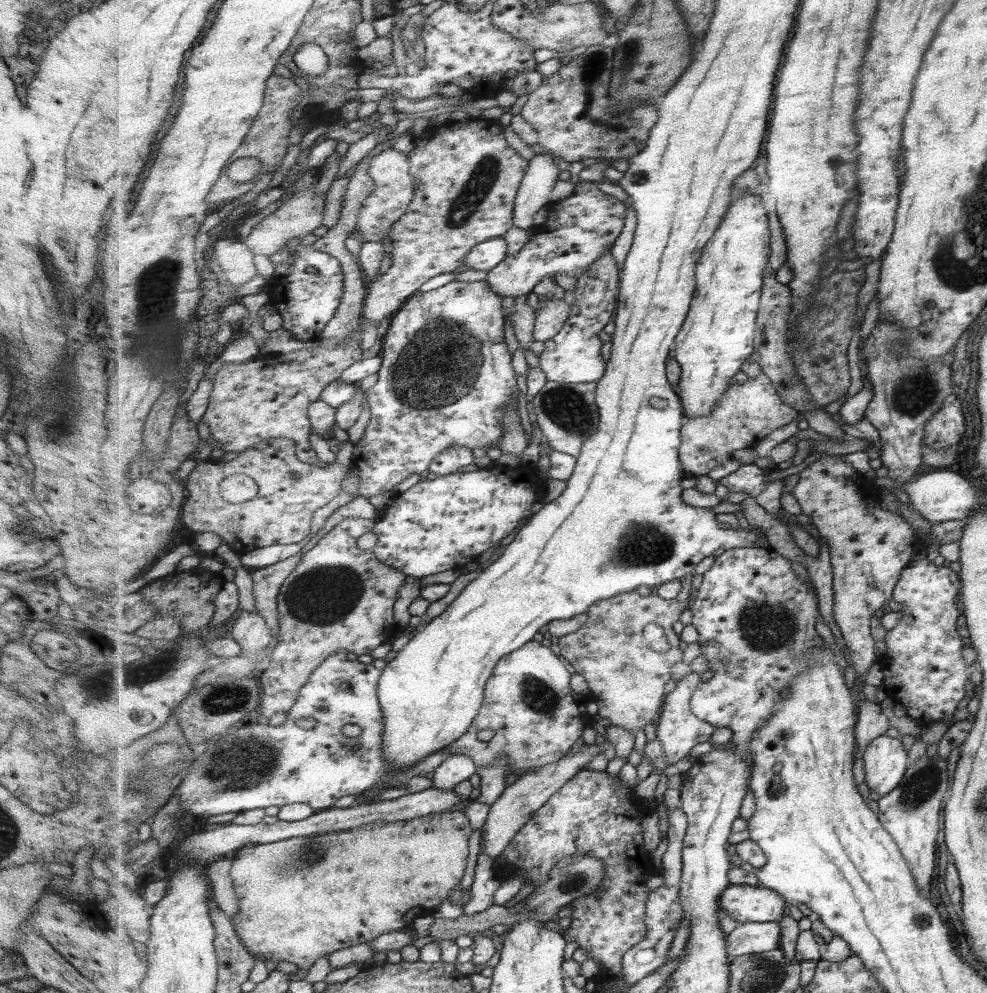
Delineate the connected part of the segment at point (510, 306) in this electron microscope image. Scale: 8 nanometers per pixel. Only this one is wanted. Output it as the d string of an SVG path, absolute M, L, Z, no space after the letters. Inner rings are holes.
M505 296L506 312L512 312L513 330L519 342L519 349L529 350L535 342L536 310L525 302L524 296Z

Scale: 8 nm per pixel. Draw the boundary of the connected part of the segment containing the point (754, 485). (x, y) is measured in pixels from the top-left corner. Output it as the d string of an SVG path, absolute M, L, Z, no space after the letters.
M748 463L741 466L739 470L722 477L719 483L724 485L730 492L745 491L749 496L757 498L761 492L767 488L770 474L767 474L763 468L759 468L754 463Z

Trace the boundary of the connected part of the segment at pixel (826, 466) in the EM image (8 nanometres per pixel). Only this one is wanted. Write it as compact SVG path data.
M824 455L799 473L800 478L792 490L793 496L799 502L802 513L812 518L813 525L819 530L821 538L826 540L830 552L834 568L834 616L844 638L844 644L849 650L854 670L858 674L857 687L852 688L853 697L858 705L861 699L865 699L863 688L867 685L865 682L867 672L880 661L877 654L877 640L871 634L873 614L893 599L902 573L911 566L913 558L919 551L927 550L928 545L919 537L914 526L900 514L879 508L867 510L867 498L865 494L861 494L863 478L859 471L844 460L843 455Z

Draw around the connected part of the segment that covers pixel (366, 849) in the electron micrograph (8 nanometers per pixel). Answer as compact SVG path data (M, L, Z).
M460 810L433 813L413 820L386 821L378 820L336 832L317 833L309 836L296 836L281 842L248 846L232 856L231 876L233 886L239 903L238 913L232 918L235 930L241 937L245 948L251 953L263 956L264 960L277 964L277 962L292 962L305 972L315 966L315 962L323 956L333 954L333 951L344 947L373 941L381 935L403 930L410 927L415 917L427 916L435 908L443 904L451 896L454 889L460 886L465 871L467 870L467 858L469 858L469 840L474 828L469 817Z

